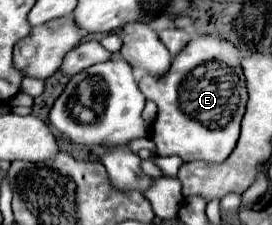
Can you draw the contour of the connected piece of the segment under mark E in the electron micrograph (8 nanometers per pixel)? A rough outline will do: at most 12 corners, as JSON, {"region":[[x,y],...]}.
{"region":[[197,35],[139,89],[159,157],[223,163],[247,105],[241,53]]}

